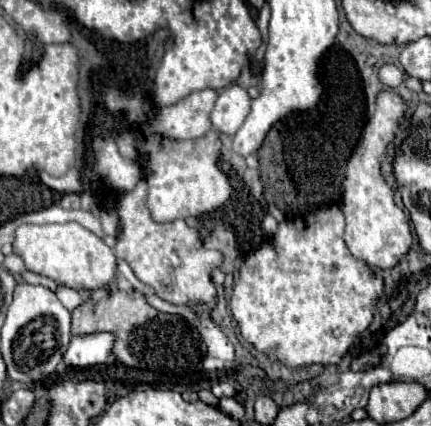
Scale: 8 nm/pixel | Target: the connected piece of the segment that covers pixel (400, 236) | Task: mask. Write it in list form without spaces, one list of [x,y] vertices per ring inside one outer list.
[[[384,89],[376,97],[376,111],[370,117],[362,135],[364,149],[362,153],[353,154],[346,165],[344,175],[344,203],[342,211],[346,217],[344,241],[348,251],[362,259],[366,265],[376,269],[392,269],[396,267],[412,249],[414,237],[410,229],[410,219],[406,211],[396,205],[394,189],[386,183],[382,175],[382,161],[386,157],[388,145],[396,139],[404,113],[408,111],[408,103],[394,91]]]

